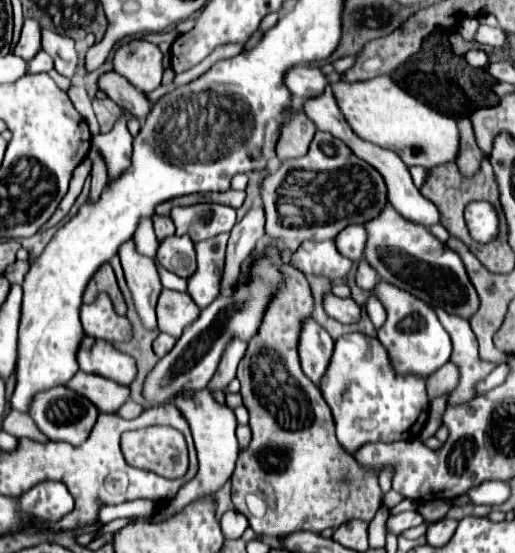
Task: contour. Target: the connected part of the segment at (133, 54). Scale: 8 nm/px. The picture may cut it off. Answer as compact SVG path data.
M132 41L114 53L114 71L140 91L154 91L162 83L162 51L150 41Z

